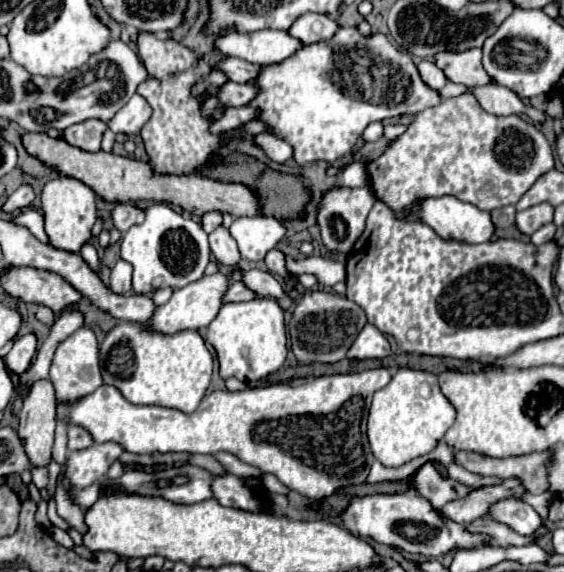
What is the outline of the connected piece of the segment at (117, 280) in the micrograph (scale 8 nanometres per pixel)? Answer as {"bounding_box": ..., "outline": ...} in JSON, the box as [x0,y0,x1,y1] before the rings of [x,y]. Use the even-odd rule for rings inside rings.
{"bounding_box":[109,260,131,294],"outline":[[[117,260],[115,268],[111,270],[111,282],[109,282],[109,288],[115,292],[115,294],[127,294],[131,292],[131,264],[125,262],[125,260]]]}

